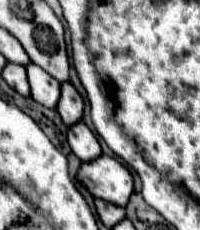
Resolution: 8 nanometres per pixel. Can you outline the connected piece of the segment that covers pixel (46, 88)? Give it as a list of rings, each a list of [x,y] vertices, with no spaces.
[[[29,63],[27,67],[27,79],[29,79],[29,87],[31,87],[31,97],[45,105],[45,107],[51,107],[55,109],[57,105],[57,97],[59,97],[59,81],[53,79],[47,71],[43,71],[41,67]]]

